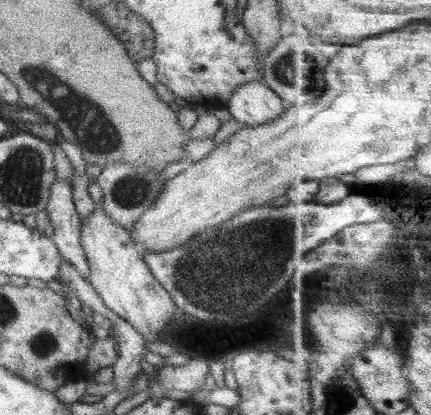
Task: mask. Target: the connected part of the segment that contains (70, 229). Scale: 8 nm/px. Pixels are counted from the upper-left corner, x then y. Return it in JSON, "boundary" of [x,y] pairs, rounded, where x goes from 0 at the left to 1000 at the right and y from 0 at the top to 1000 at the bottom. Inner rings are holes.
{"boundary":[[[130,436],[116,458],[104,504],[125,547],[118,573],[142,619],[169,636],[179,655],[202,672],[211,648],[188,593],[190,530],[167,475],[169,453],[160,441]]]}

